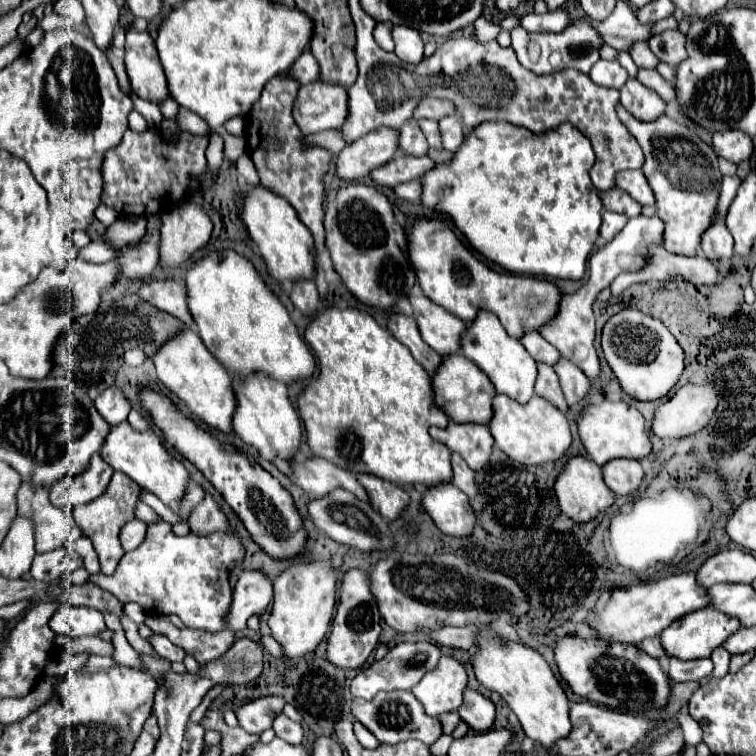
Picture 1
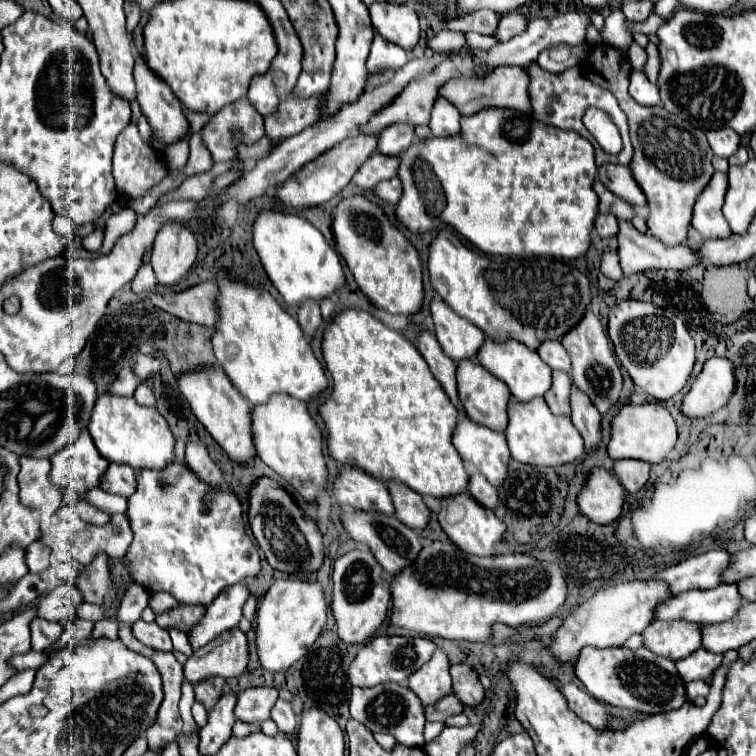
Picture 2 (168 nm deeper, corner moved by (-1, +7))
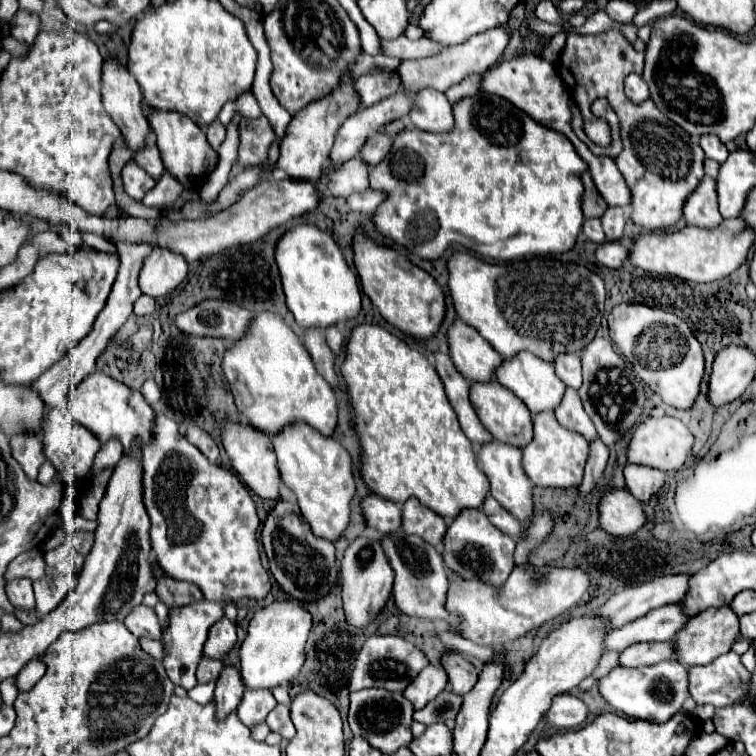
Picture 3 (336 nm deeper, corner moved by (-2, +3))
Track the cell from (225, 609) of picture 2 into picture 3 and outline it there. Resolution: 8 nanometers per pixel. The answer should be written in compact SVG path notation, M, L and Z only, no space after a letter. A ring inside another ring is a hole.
M202 599L198 603L190 603L190 605L170 609L168 627L162 629L162 645L164 645L164 667L166 667L166 673L170 675L174 685L180 685L188 691L198 683L196 681L196 667L198 667L200 655L202 655L202 647L206 643L210 625L224 617L222 607L224 607L222 601L210 603L210 601Z

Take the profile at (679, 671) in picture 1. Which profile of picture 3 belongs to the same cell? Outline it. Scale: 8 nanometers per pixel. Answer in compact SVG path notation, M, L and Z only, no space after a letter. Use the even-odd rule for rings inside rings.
M728 651L714 663L688 669L690 695L698 705L726 707L738 699L750 699L750 671L742 665L740 655Z

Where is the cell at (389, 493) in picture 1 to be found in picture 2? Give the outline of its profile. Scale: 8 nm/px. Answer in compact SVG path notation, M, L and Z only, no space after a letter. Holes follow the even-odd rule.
M387 483L387 491L395 505L395 517L411 529L423 529L429 523L429 509L421 495L409 491L403 483Z

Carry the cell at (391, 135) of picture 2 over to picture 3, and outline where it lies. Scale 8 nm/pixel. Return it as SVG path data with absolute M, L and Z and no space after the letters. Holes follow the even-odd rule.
M374 133L372 137L366 139L364 147L360 149L360 157L368 167L374 167L390 153L390 147L392 147L392 139L388 135Z

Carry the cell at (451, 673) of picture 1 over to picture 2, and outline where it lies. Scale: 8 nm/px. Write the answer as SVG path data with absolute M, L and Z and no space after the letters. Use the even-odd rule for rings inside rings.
M437 649L433 659L409 677L409 687L417 693L423 705L435 703L435 699L441 699L453 693L453 687L451 687L453 679L449 675L449 669L451 669L449 657L441 649Z

